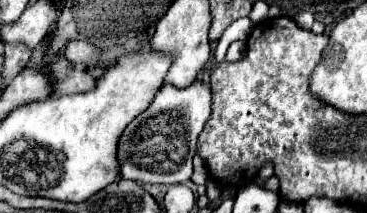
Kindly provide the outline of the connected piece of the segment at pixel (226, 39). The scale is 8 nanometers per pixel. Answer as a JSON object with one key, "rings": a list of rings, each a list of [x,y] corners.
{"rings":[[[239,18],[239,20],[235,20],[235,22],[223,32],[223,36],[219,38],[219,44],[217,44],[217,50],[215,50],[215,64],[213,64],[213,68],[215,68],[219,62],[223,62],[229,44],[235,42],[235,40],[247,40],[249,34],[251,34],[251,30],[253,30],[253,22],[249,22],[249,18]]]}

